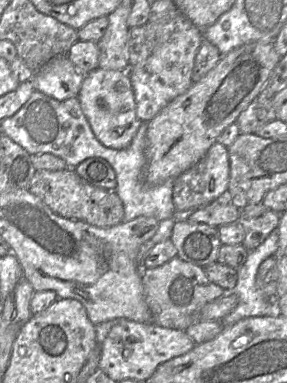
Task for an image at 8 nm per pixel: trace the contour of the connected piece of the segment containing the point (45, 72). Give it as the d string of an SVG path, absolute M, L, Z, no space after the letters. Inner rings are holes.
M60 55L41 67L31 80L36 90L63 101L78 96L84 77L67 55Z

